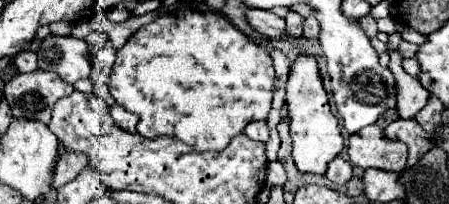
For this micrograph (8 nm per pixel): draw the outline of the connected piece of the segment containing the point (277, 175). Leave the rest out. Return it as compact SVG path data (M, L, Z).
M272 161L267 164L266 169L266 182L265 184L269 187L274 185L283 186L287 181L287 174L278 161Z

